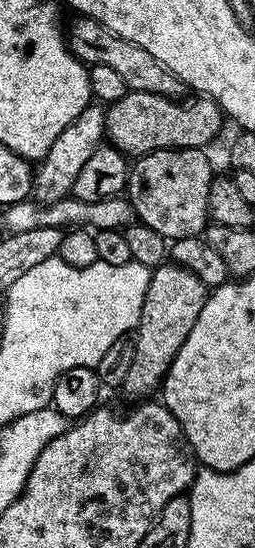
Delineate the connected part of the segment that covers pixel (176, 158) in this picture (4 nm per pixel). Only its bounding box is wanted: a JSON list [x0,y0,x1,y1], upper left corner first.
[128,149,216,240]

